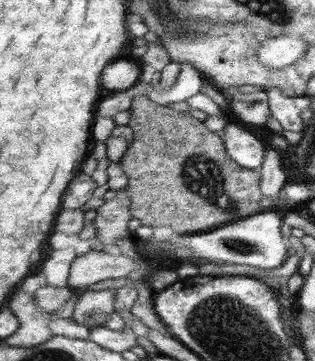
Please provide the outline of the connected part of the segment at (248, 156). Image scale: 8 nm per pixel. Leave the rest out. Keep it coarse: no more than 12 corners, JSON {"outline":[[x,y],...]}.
{"outline":[[228,124],[224,142],[230,158],[260,170],[266,146],[244,126]]}

